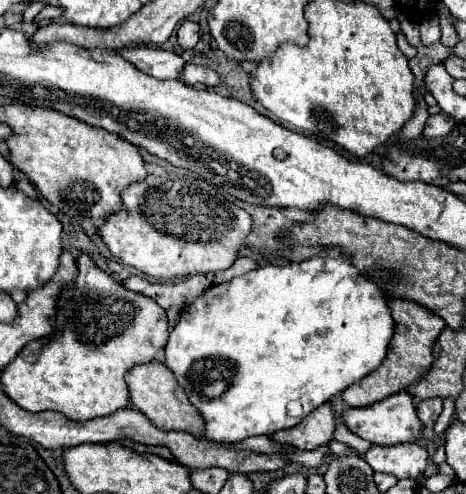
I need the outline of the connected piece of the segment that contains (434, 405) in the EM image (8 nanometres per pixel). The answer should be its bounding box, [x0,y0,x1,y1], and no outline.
[417,399,443,429]

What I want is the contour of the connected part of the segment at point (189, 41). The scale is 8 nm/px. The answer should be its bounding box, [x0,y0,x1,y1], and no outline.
[177,21,199,49]

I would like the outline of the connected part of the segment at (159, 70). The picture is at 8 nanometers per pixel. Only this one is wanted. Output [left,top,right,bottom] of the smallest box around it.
[117,47,185,79]

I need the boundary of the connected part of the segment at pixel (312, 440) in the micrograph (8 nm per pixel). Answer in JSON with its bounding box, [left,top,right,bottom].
[271,403,335,451]

